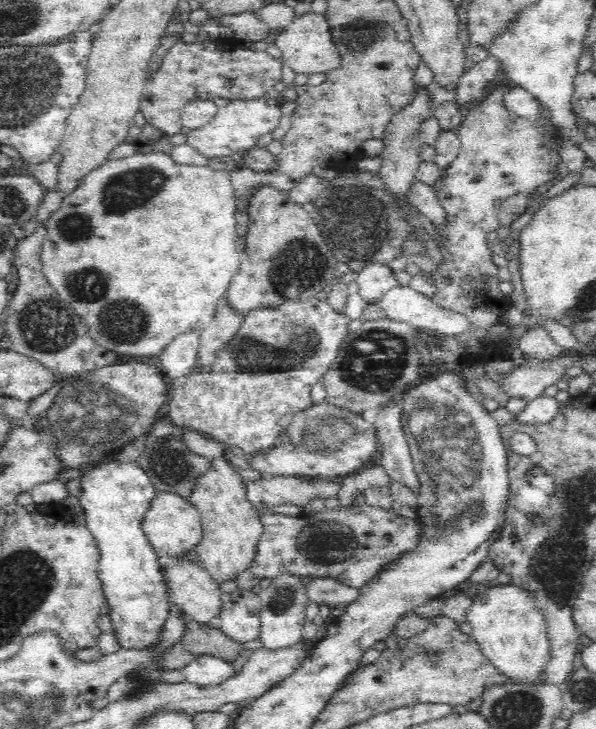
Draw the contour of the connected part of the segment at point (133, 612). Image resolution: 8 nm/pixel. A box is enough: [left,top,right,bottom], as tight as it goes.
[79,445,170,648]

